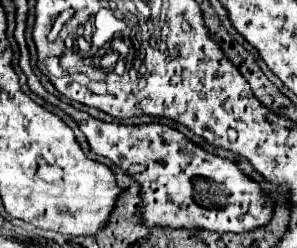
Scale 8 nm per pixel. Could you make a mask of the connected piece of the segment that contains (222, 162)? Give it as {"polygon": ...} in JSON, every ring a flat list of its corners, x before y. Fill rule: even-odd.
{"polygon":[[16,24,16,40,20,44,20,68,28,78,28,86,34,94,48,100,50,104,62,108,68,116,76,120,80,130,86,134,86,140,94,154,108,156,118,168,128,172,132,166,142,166,142,174,138,174,138,182,142,184,142,220,148,228,188,228,188,230,210,230,210,232,250,232,256,228,266,226,272,220,274,204,266,202,268,194,262,192,260,184,248,178,234,162,210,154,204,148,196,146,188,140,182,132,164,126,164,124,140,124,140,126,126,126,126,124,108,124,92,118,86,112,78,112,74,106,64,104,54,94,46,92,40,80,34,76,30,66,30,52,26,46,26,24],[194,178,202,178,206,182,204,198,194,198]]}

